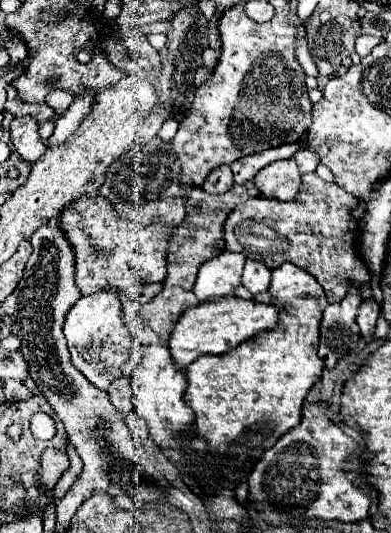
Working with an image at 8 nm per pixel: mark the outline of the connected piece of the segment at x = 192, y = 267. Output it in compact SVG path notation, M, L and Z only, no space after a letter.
M253 182L245 184L235 184L229 192L225 194L207 194L201 186L185 188L185 208L187 216L179 224L179 228L173 234L173 240L169 242L169 252L167 252L167 278L163 290L149 302L141 306L141 318L147 320L147 324L165 340L165 336L171 334L175 322L179 320L181 312L187 308L193 308L199 304L199 300L193 296L193 284L199 272L199 266L207 262L213 256L219 256L225 250L223 242L223 222L227 214L235 208L235 204L257 196L257 186Z

